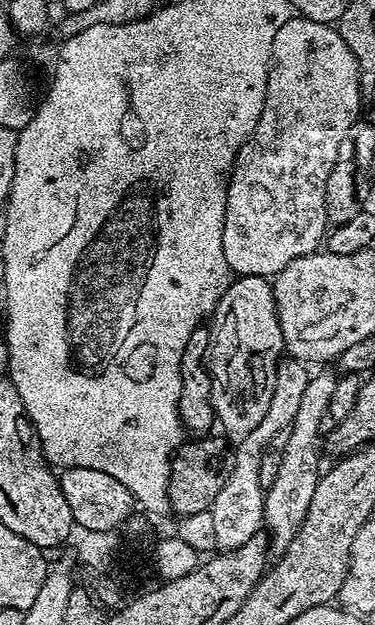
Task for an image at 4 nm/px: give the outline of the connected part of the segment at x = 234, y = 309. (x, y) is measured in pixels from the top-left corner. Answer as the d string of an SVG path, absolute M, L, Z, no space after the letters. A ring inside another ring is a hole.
M235 276L231 284L225 290L225 294L221 294L221 298L217 302L215 311L209 317L209 331L211 337L207 343L207 373L211 376L211 405L215 411L215 419L218 427L221 429L222 435L226 437L232 445L241 442L241 438L246 438L250 432L261 423L261 418L265 418L265 410L269 406L269 401L273 398L273 378L275 377L275 364L279 357L284 355L283 335L281 334L281 326L277 318L277 306L273 298L273 290L271 289L272 281L265 276Z

